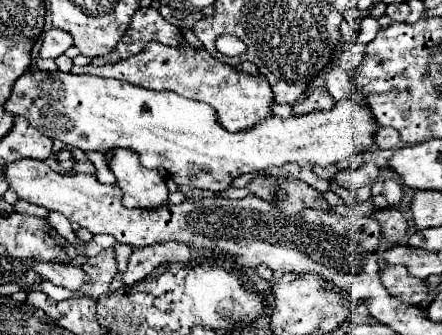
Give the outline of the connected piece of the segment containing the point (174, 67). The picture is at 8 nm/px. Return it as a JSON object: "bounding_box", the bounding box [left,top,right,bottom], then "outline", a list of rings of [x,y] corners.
{"bounding_box":[73,41,273,131],"outline":[[[151,41],[145,51],[139,55],[127,57],[125,61],[119,61],[115,65],[103,65],[103,67],[73,67],[73,73],[85,73],[85,75],[99,75],[99,77],[113,77],[121,79],[133,85],[141,85],[145,89],[155,91],[173,91],[181,97],[203,101],[211,105],[219,113],[219,123],[227,131],[241,131],[241,129],[253,129],[259,121],[265,121],[273,115],[273,91],[263,75],[245,75],[229,65],[217,61],[207,53],[207,49],[175,49],[161,45],[157,41]]]}

